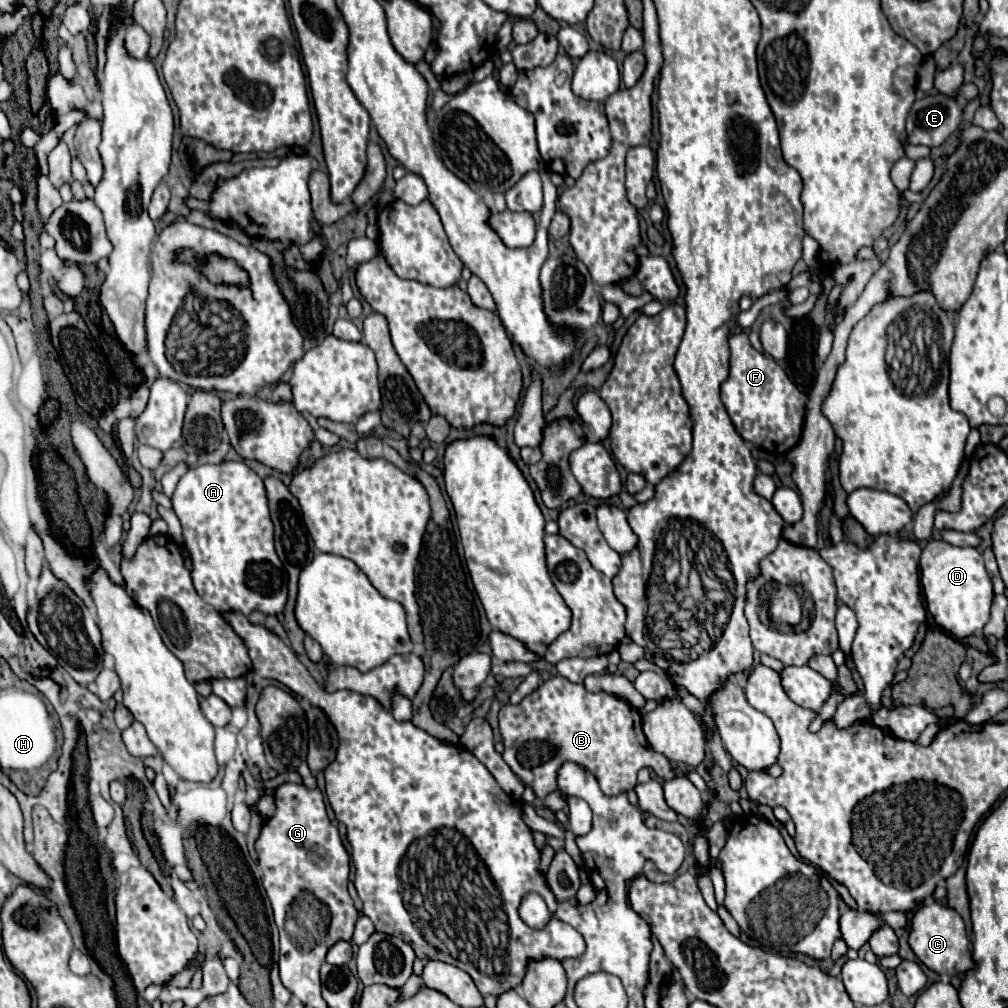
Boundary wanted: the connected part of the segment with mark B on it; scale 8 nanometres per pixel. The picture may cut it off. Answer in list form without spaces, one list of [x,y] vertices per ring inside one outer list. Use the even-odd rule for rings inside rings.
[[[561,676],[545,680],[535,692],[525,696],[521,704],[505,704],[499,710],[499,732],[505,746],[503,760],[511,766],[521,784],[529,786],[541,800],[557,788],[555,772],[565,760],[577,762],[593,772],[605,796],[631,790],[643,766],[653,768],[661,780],[675,776],[669,760],[649,748],[637,708],[613,694],[587,692],[583,684],[573,684]]]

